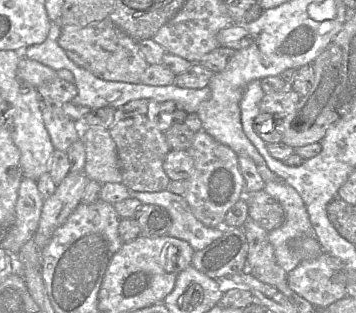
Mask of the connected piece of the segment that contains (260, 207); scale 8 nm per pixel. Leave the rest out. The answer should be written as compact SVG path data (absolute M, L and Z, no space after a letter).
M264 189L244 196L248 204L249 219L270 232L283 225L285 212L281 204Z

